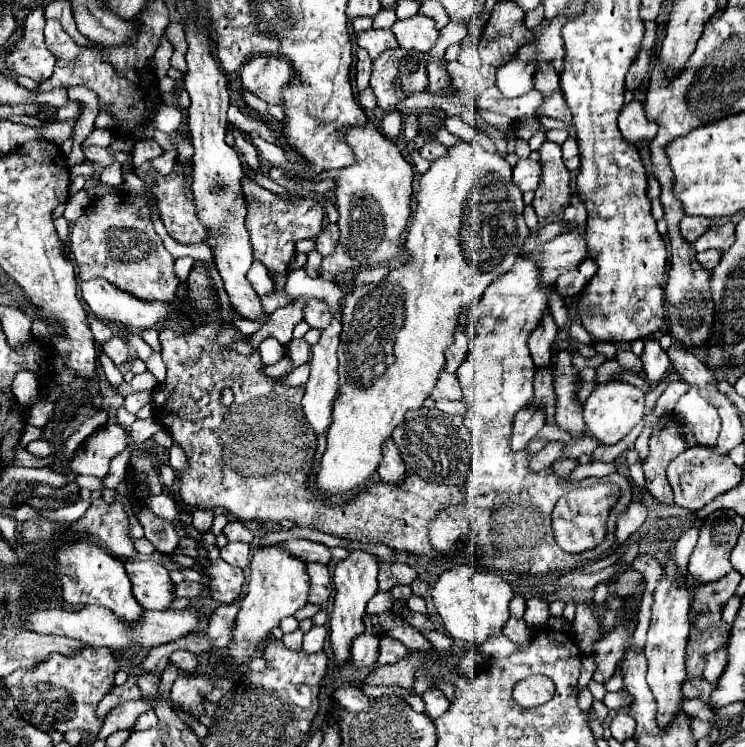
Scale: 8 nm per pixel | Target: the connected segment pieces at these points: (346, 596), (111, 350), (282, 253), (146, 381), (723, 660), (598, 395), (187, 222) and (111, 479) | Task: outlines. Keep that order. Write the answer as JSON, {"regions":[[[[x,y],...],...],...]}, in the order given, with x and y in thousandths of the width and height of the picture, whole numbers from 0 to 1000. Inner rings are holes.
{"regions":[[[[471,736],[468,744],[452,752],[450,758],[447,779],[450,779],[452,795],[447,803],[444,822],[442,822],[442,835],[444,835],[444,862],[447,862],[452,886],[460,886],[468,881],[471,857],[487,846],[490,811],[498,803],[498,798],[506,795],[506,771],[509,771],[509,750],[503,742],[490,739],[490,736]]],[[[149,452],[138,461],[138,471],[152,482],[154,490],[162,490],[173,482],[173,469],[170,461],[162,452]]],[[[329,225],[329,236],[323,241],[323,254],[326,254],[329,276],[332,276],[329,300],[337,313],[340,337],[348,337],[348,351],[353,351],[356,359],[366,367],[369,386],[380,386],[391,348],[396,343],[396,327],[409,319],[423,321],[434,311],[436,281],[423,265],[388,262],[383,268],[374,260],[366,260],[364,254],[348,249],[340,241],[340,233],[334,225]]],[[[195,497],[193,499],[181,502],[179,509],[174,511],[176,519],[183,525],[196,522],[203,523],[211,517],[211,514],[212,510],[200,497]]],[[[962,870],[957,876],[952,876],[946,881],[946,897],[944,897],[944,908],[954,916],[962,916],[965,905],[970,902],[970,894],[976,892],[976,870]]],[[[831,509],[801,514],[793,530],[783,541],[783,560],[791,581],[812,597],[828,594],[860,562],[863,552],[866,552],[866,525],[844,511],[831,511]]],[[[187,222],[181,225],[184,236],[203,236],[205,241],[205,249],[203,249],[203,257],[208,260],[211,265],[211,276],[213,276],[213,286],[216,286],[216,295],[224,305],[224,311],[243,327],[264,327],[264,324],[275,324],[281,321],[281,313],[278,313],[278,305],[272,305],[270,295],[267,295],[267,286],[264,286],[264,273],[259,265],[251,262],[251,252],[248,252],[248,236],[238,233],[235,228],[224,236],[213,233],[205,222]]],[[[170,597],[165,605],[149,616],[145,636],[136,641],[141,655],[156,656],[157,651],[168,641],[176,604],[174,597]]]]}

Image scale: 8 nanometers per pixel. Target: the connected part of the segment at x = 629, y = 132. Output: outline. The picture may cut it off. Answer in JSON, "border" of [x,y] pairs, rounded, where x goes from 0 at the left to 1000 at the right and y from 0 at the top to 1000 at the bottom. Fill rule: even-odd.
{"border":[[[847,134],[844,139],[839,139],[834,145],[828,163],[831,163],[831,174],[834,174],[836,185],[852,195],[863,185],[877,187],[877,182],[882,177],[882,166],[866,155],[866,142],[855,134]]]}

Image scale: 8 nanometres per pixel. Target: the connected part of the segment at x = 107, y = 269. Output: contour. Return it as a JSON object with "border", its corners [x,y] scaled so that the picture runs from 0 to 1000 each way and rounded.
{"border":[[[154,257],[125,268],[111,284],[111,289],[106,289],[106,295],[95,300],[95,337],[106,359],[106,372],[109,375],[141,372],[146,380],[195,404],[230,404],[240,383],[240,375],[232,364],[235,345],[221,335],[219,321],[208,311],[200,289],[203,289],[200,270],[187,262],[181,265],[176,260]]]}

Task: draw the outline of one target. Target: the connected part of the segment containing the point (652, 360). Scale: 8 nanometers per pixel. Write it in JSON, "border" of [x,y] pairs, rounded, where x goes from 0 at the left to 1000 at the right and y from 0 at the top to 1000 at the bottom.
{"border":[[[868,455],[866,469],[863,469],[863,501],[871,511],[871,517],[882,517],[893,501],[901,495],[901,485],[895,482],[895,471],[885,463],[882,455]]]}

